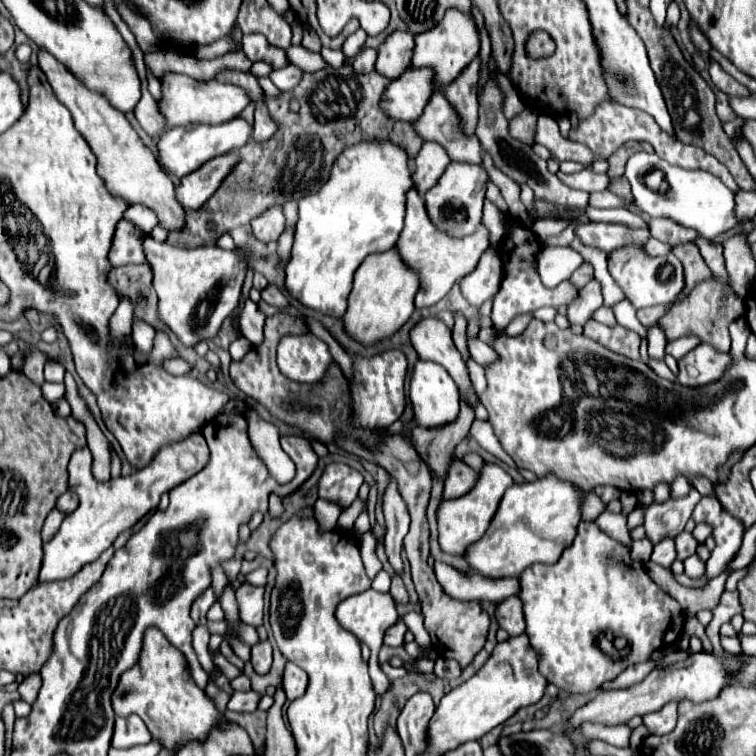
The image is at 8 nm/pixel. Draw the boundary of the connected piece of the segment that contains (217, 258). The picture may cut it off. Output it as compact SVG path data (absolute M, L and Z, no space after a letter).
M147 233L143 237L145 257L153 269L153 289L157 293L157 317L185 347L195 347L199 341L213 339L221 323L239 307L241 287L247 271L247 257L243 251L225 251L221 247L195 247L195 249L177 249L167 243L151 239Z

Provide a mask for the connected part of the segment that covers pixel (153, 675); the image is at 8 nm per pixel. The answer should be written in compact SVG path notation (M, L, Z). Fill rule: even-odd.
M149 627L145 631L139 659L131 669L121 673L111 697L111 707L119 717L127 717L131 713L139 715L151 735L161 737L161 743L173 751L181 747L183 741L205 739L209 729L223 719L205 691L193 683L183 653L175 649L157 627Z

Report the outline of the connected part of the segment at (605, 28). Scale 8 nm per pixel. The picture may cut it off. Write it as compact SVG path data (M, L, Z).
M589 13L593 21L593 33L597 33L597 41L601 45L601 53L605 53L605 79L609 81L609 89L613 93L615 103L623 103L629 107L637 107L657 119L661 129L673 135L671 117L667 113L661 89L655 81L655 75L649 67L649 59L645 53L645 45L639 35L631 29L631 25L621 17L621 13Z

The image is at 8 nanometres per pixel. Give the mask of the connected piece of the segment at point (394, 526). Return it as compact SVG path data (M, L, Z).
M391 479L391 485L383 495L383 513L387 519L387 535L383 539L383 547L391 567L395 569L395 573L401 575L403 573L401 547L403 547L403 537L409 531L409 513L407 513L405 501L397 493L395 479Z

